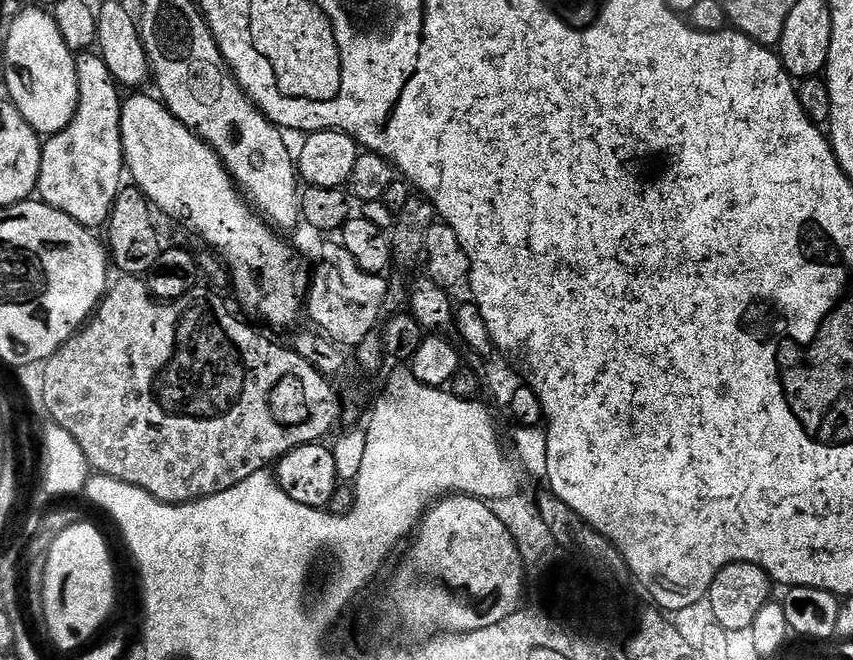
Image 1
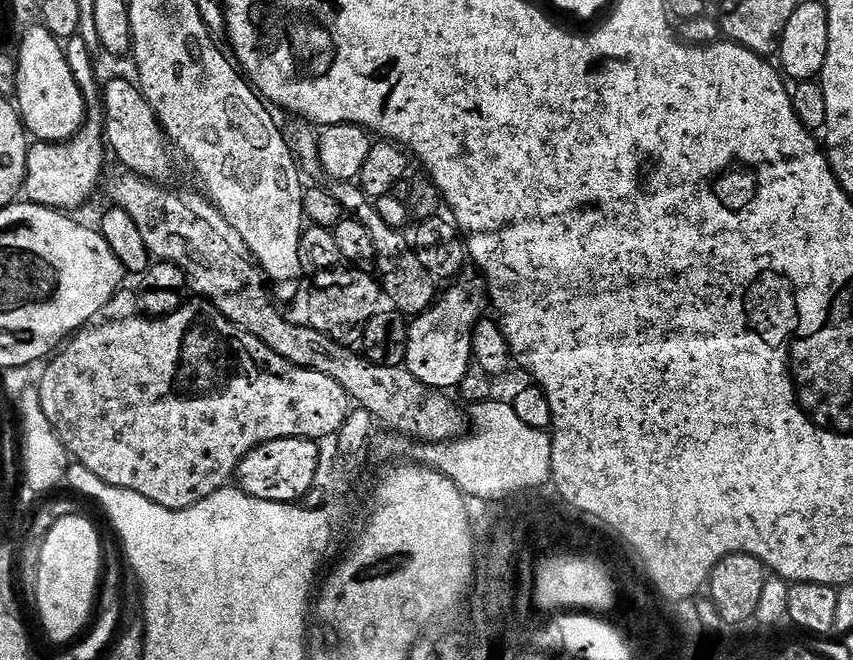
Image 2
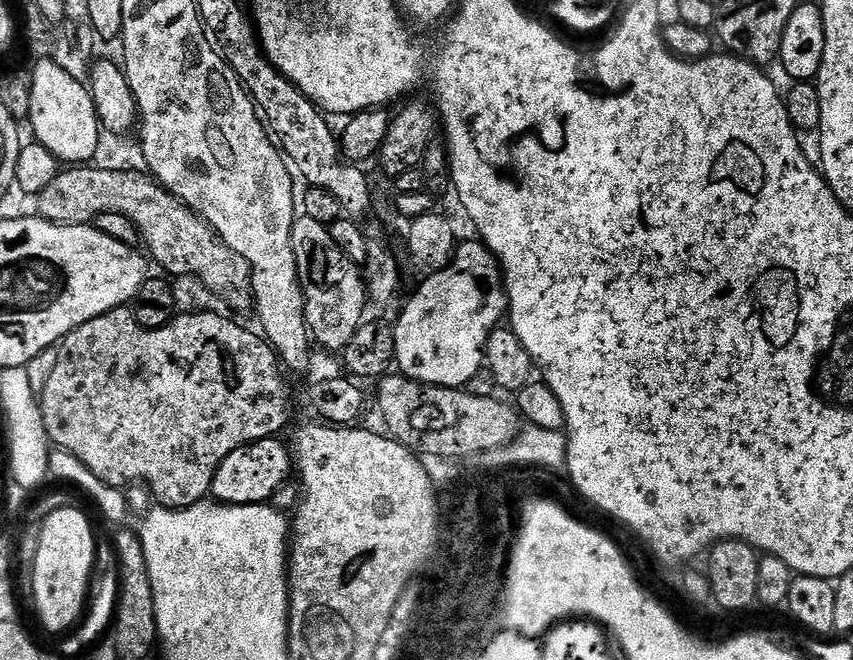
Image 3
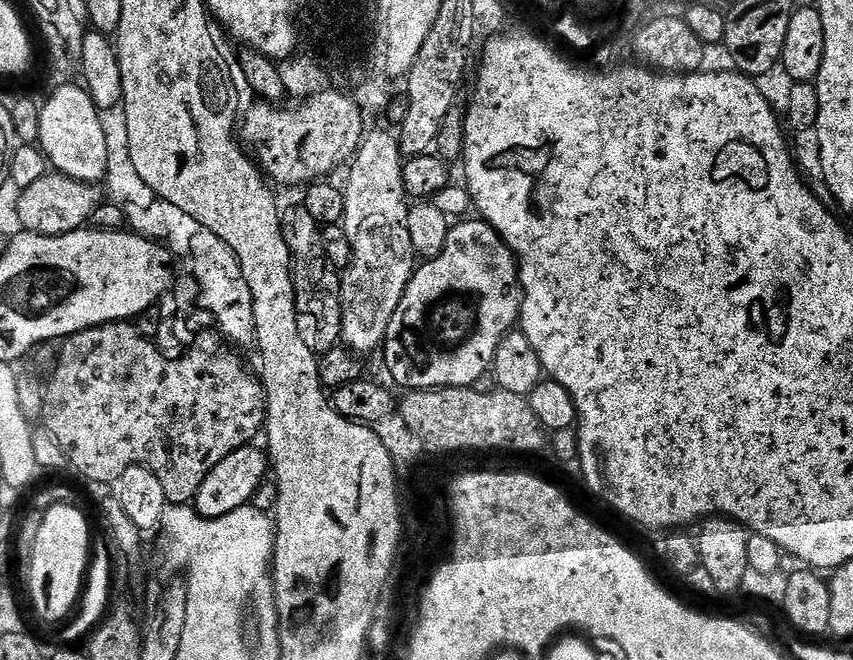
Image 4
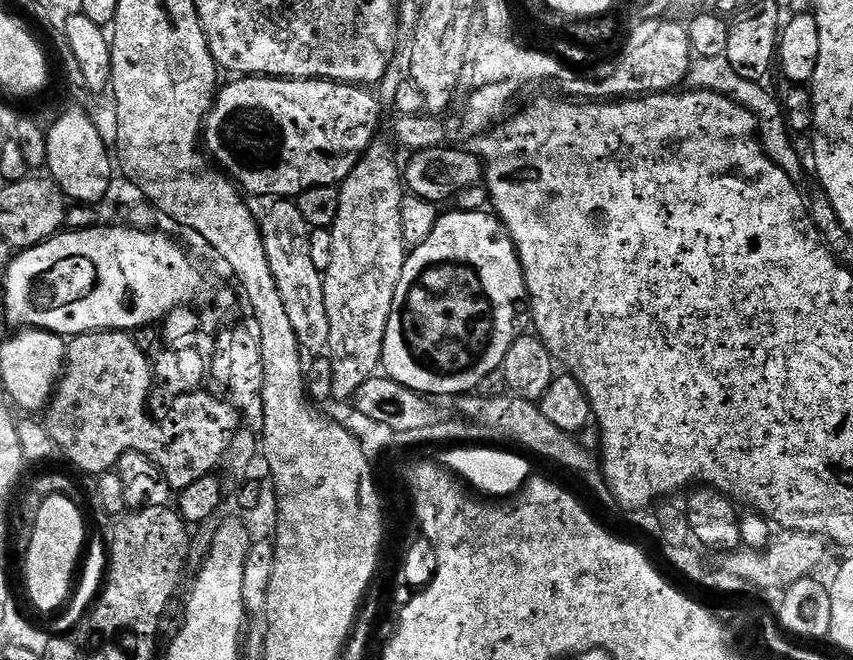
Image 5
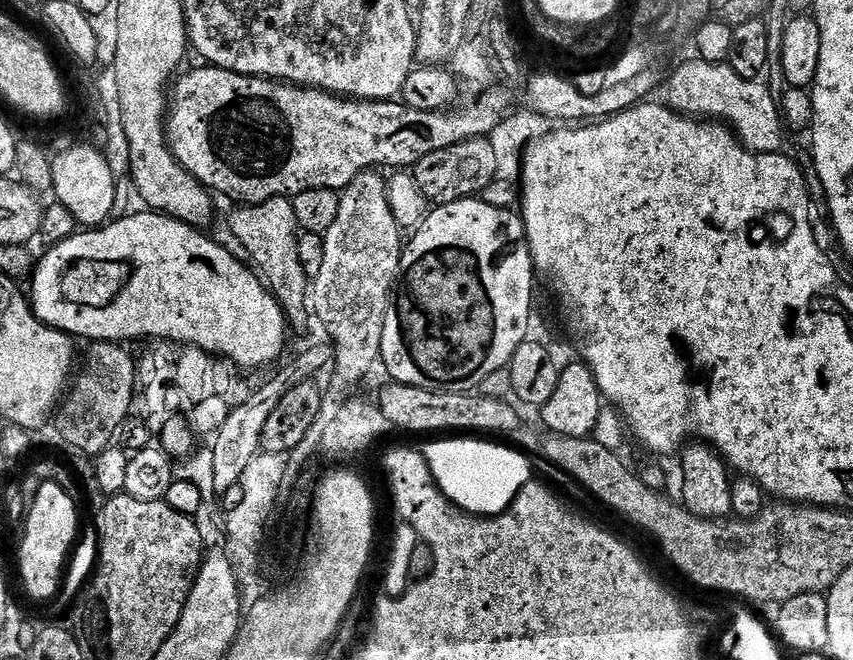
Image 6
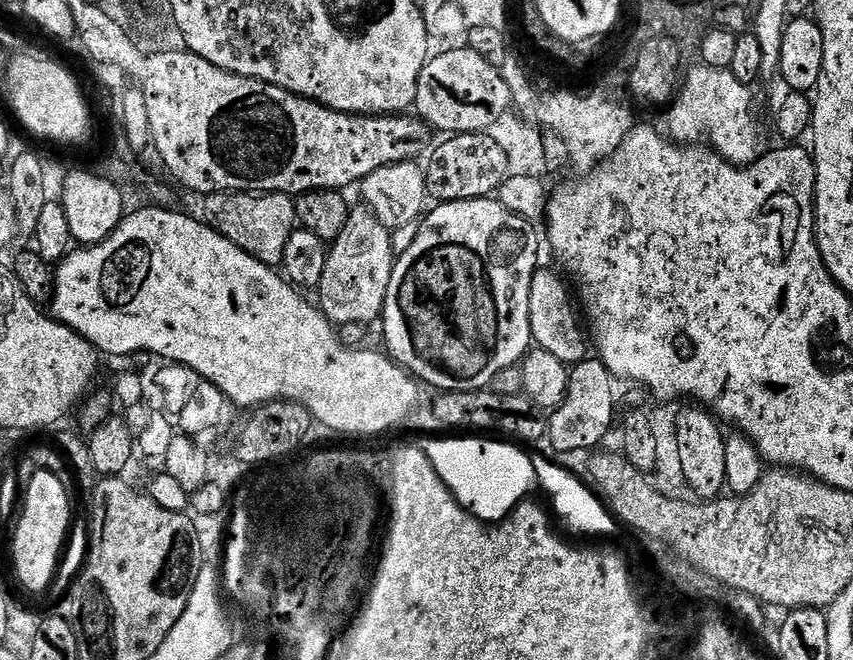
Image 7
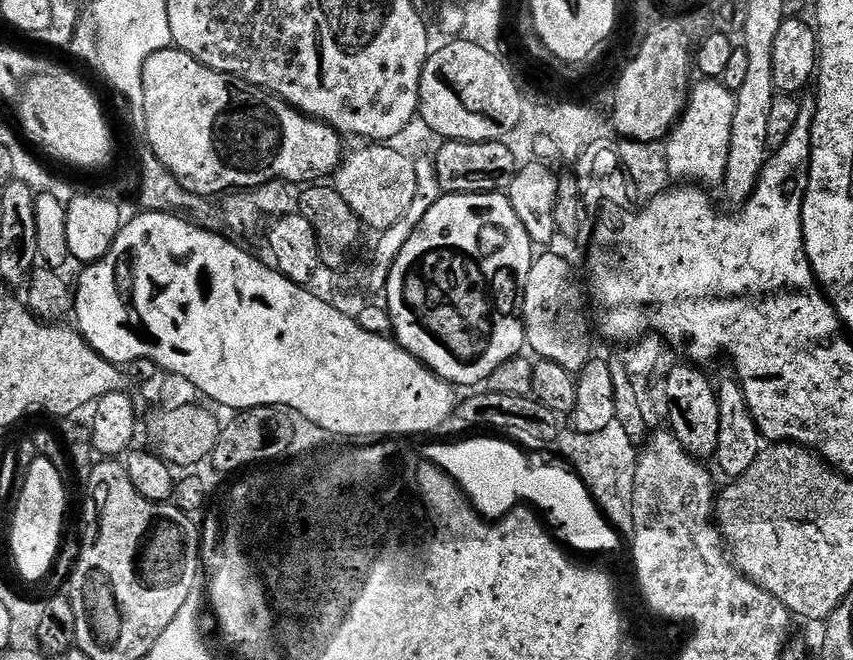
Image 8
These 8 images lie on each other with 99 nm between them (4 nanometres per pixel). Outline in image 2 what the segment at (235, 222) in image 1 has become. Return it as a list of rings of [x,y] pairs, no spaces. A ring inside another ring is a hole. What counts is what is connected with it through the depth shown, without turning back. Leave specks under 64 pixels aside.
[[[112,80],[102,88],[104,98],[104,138],[107,147],[125,164],[129,173],[143,176],[153,182],[167,181],[172,172],[172,160],[168,157],[169,141],[164,128],[158,122],[150,102],[135,83],[128,80]]]

